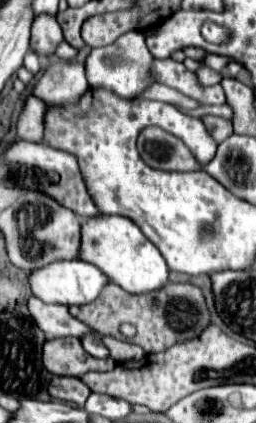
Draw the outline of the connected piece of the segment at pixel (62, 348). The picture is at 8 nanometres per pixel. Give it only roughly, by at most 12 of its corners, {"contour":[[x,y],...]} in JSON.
{"contour":[[75,337],[43,343],[43,365],[53,375],[81,377],[93,357]]}

